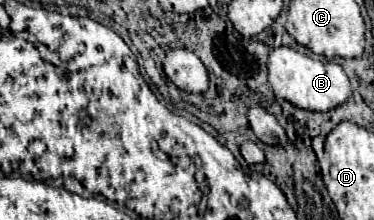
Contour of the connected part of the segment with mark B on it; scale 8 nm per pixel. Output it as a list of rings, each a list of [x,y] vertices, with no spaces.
[[[276,47],[268,55],[268,81],[276,97],[290,101],[300,109],[330,111],[342,105],[350,95],[352,87],[344,69],[330,59],[312,59],[290,47]]]

